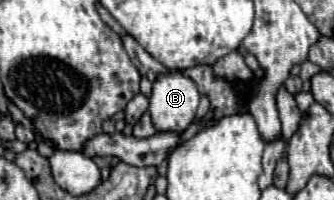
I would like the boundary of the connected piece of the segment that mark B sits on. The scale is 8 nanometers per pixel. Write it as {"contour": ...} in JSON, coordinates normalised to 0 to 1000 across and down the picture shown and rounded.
{"contour":[[[515,350],[467,390],[443,540],[467,660],[545,670],[581,610],[593,510],[587,420],[545,360]]]}

